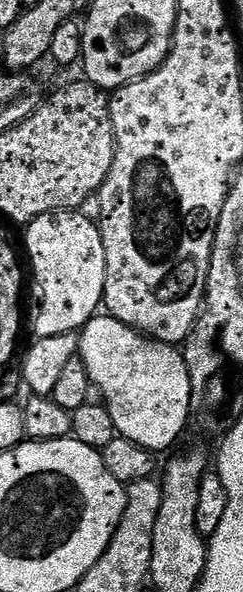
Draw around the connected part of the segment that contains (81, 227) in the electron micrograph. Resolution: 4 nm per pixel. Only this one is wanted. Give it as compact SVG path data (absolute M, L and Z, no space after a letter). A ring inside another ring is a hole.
M57 210L54 214L37 216L26 227L27 254L31 257L31 270L39 285L39 303L35 306L35 323L32 335L65 336L82 331L83 325L100 313L105 292L105 248L98 225L74 210Z

